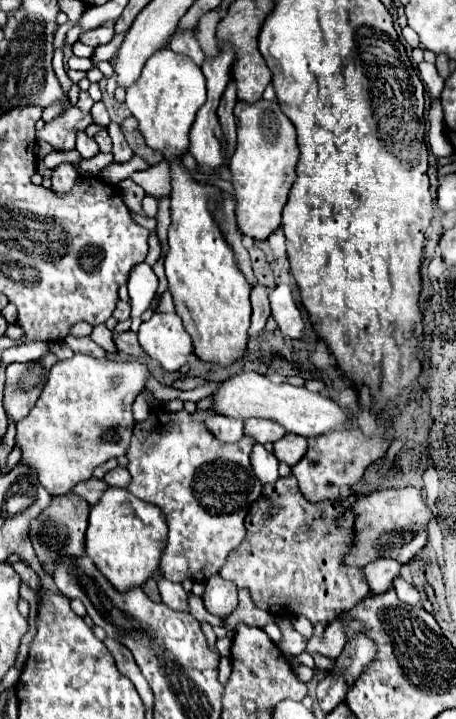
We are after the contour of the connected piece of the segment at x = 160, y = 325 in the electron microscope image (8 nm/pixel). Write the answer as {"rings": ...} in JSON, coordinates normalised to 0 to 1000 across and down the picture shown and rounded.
{"rings":[[[338,434],[338,439],[325,448],[307,451],[303,473],[316,490],[329,498],[346,501],[355,512],[373,517],[404,509],[412,495],[421,492],[421,473],[404,459],[395,439],[382,434]]]}

